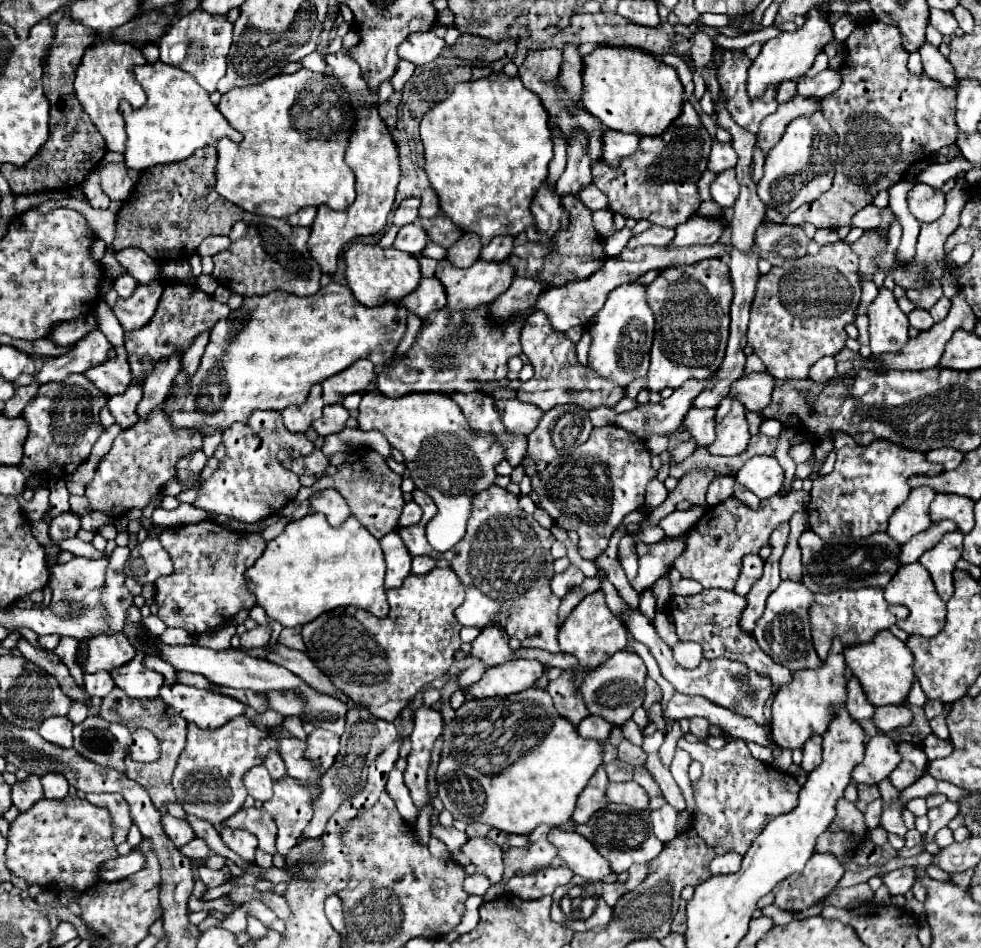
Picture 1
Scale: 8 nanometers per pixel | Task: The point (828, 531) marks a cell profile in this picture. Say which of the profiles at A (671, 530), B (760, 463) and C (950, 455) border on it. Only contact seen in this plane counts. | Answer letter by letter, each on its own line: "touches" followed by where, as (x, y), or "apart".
A: apart
B: apart
C: touches (933, 463)

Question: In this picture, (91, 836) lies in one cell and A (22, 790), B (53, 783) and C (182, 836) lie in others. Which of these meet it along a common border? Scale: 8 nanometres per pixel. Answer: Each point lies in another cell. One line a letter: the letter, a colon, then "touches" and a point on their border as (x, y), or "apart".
A: touches (32, 805)
B: touches (54, 799)
C: apart

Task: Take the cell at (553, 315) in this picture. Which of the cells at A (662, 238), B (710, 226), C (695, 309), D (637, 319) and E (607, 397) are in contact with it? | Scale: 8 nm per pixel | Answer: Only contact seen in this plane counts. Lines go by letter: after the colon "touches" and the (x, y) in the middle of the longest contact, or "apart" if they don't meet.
A: touches (645, 245)
B: touches (690, 245)
C: touches (696, 262)
D: touches (606, 299)
E: touches (549, 320)

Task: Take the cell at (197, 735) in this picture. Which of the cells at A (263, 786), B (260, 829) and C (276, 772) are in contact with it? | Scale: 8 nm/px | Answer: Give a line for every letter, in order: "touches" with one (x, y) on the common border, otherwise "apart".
A: touches (245, 773)
B: touches (232, 815)
C: touches (267, 755)

